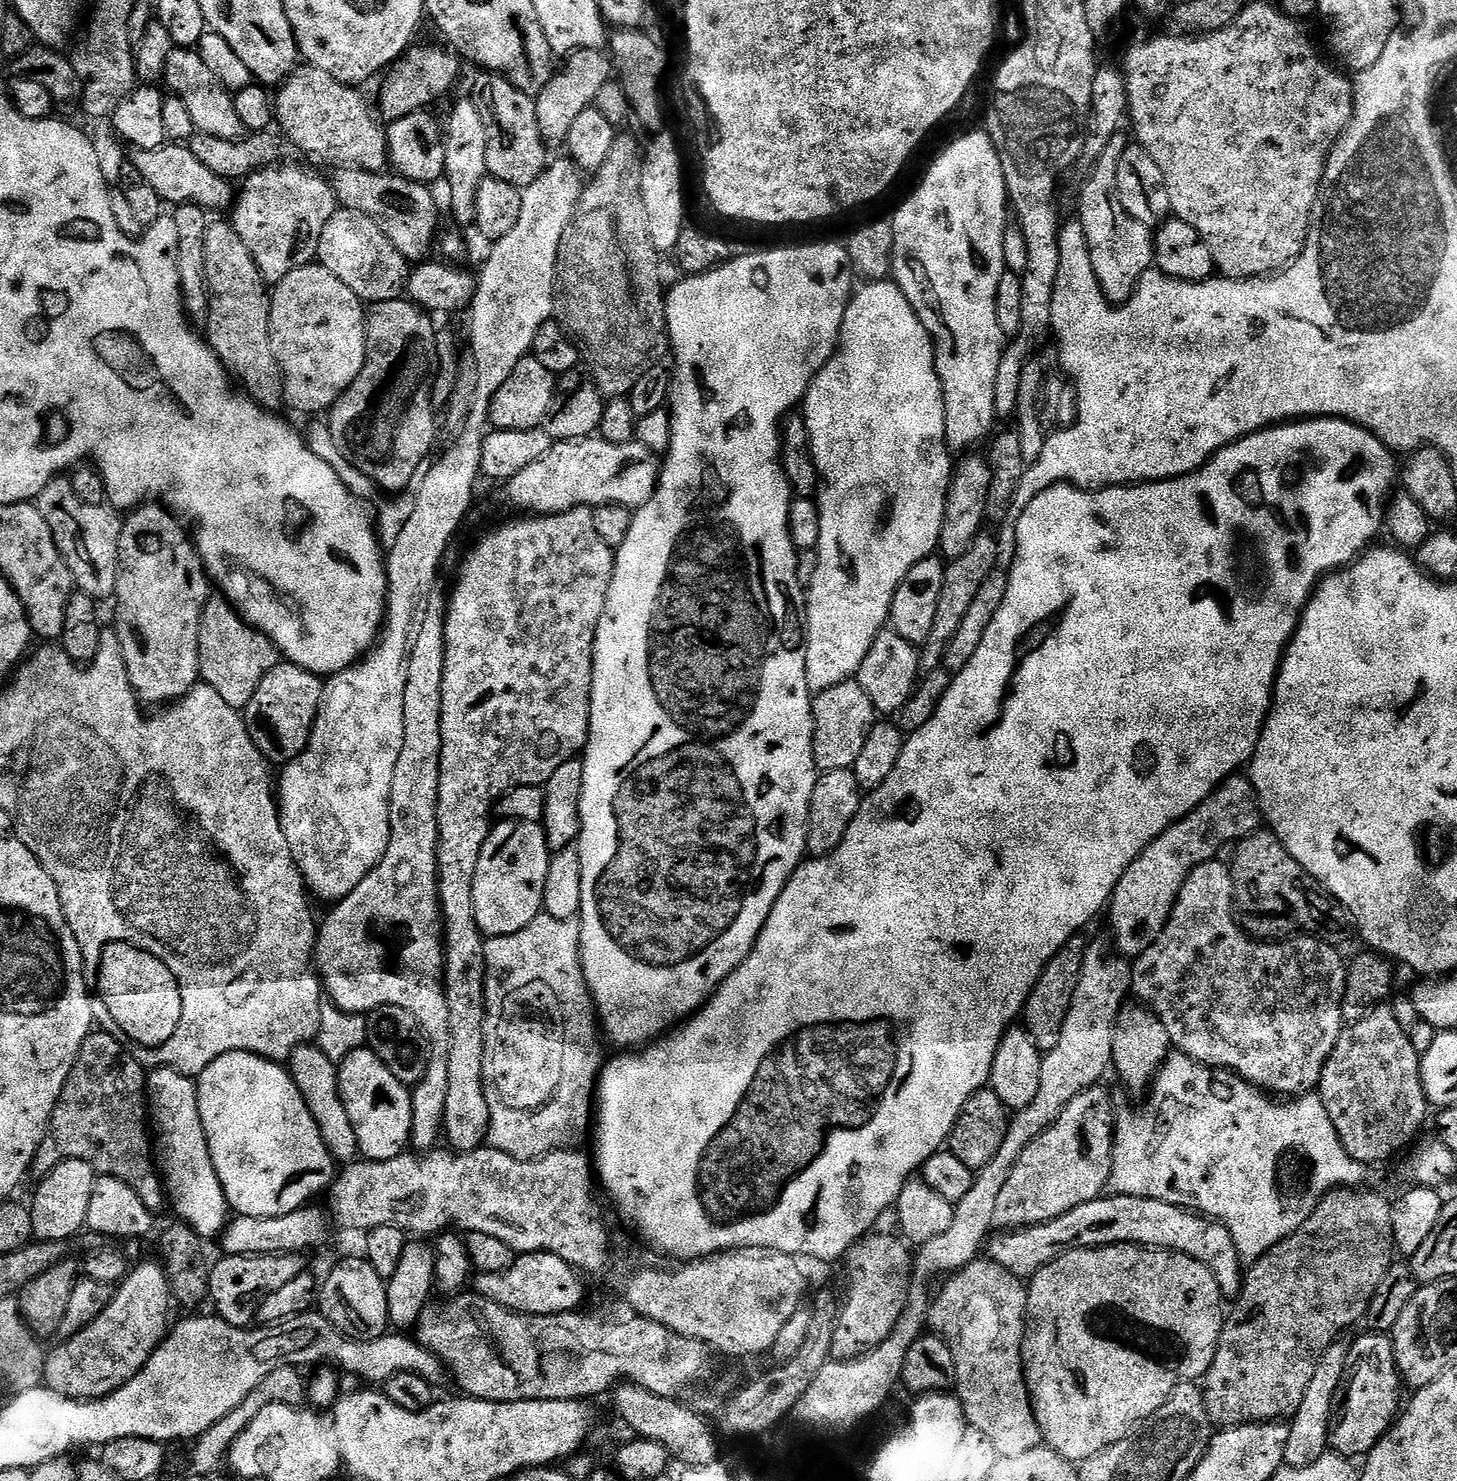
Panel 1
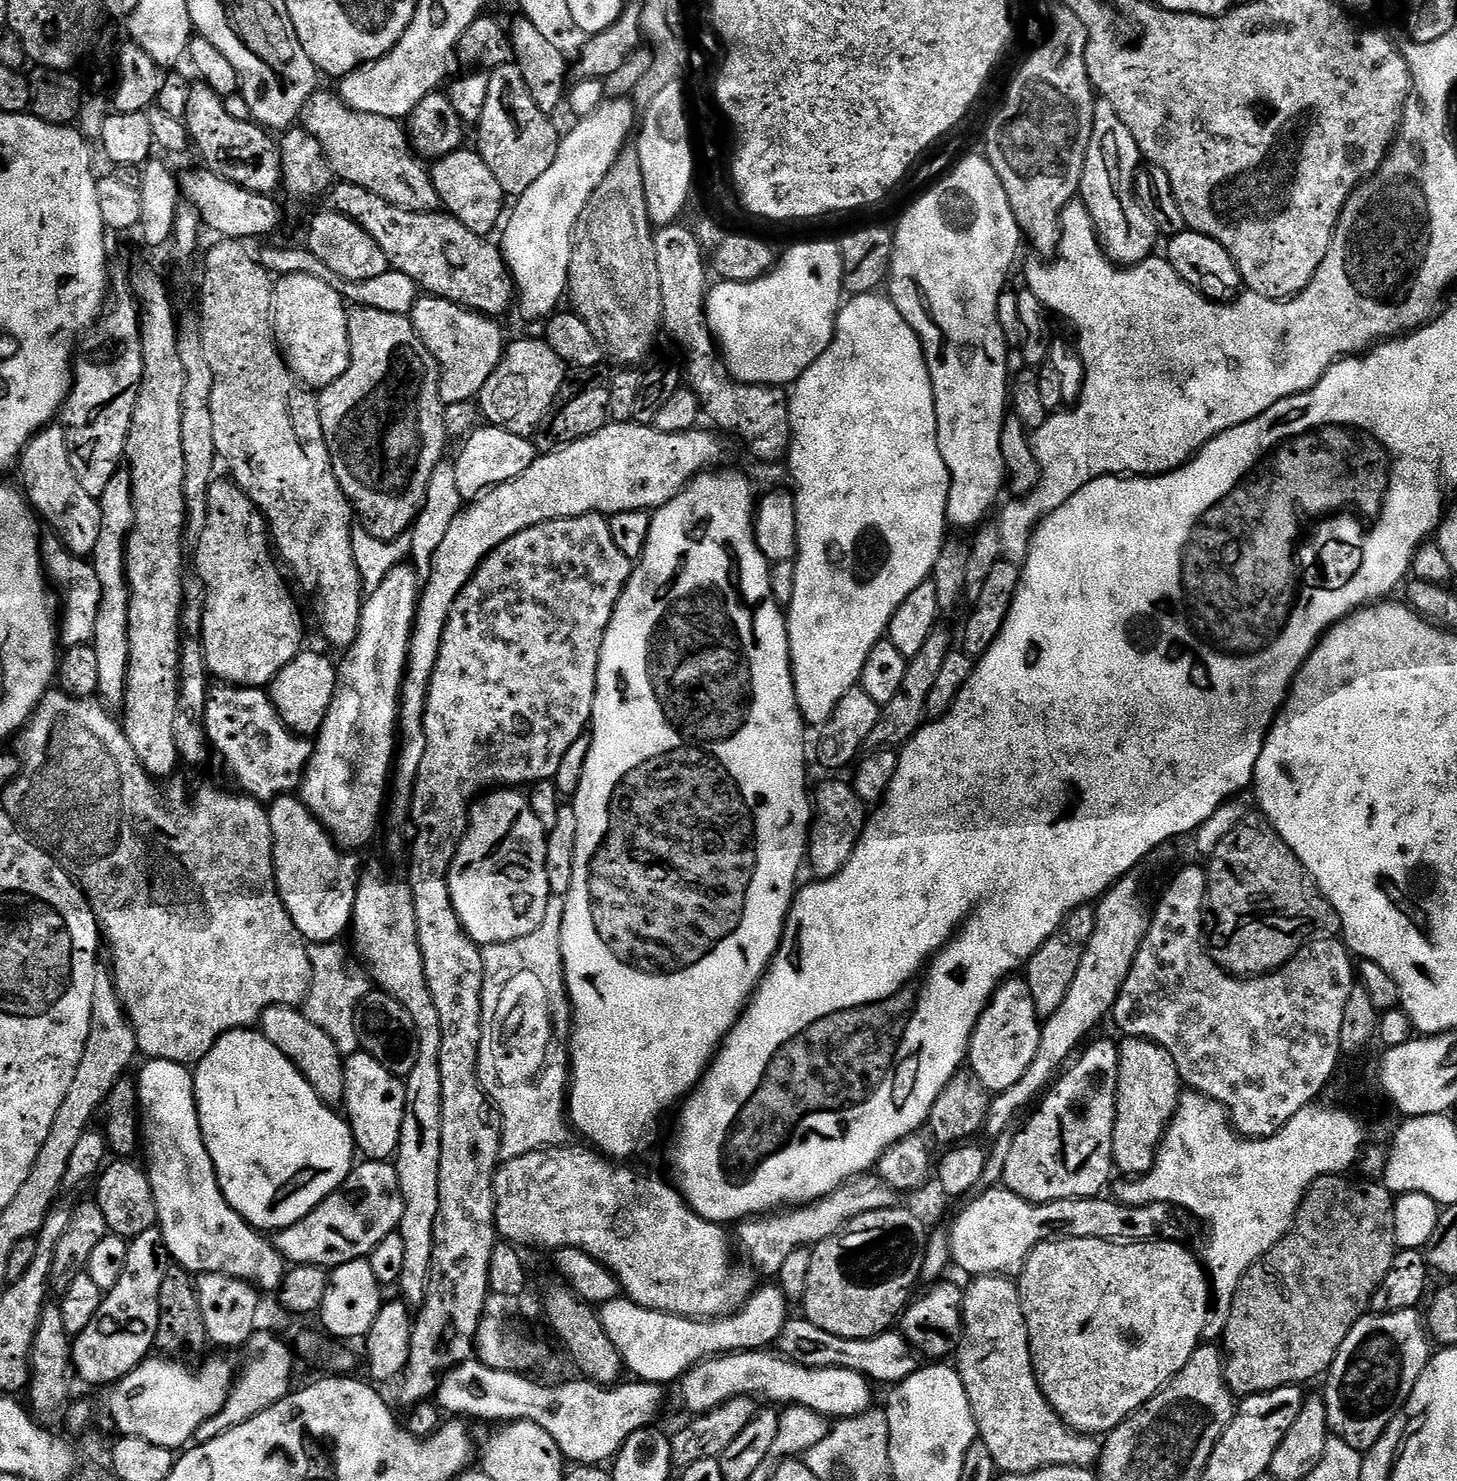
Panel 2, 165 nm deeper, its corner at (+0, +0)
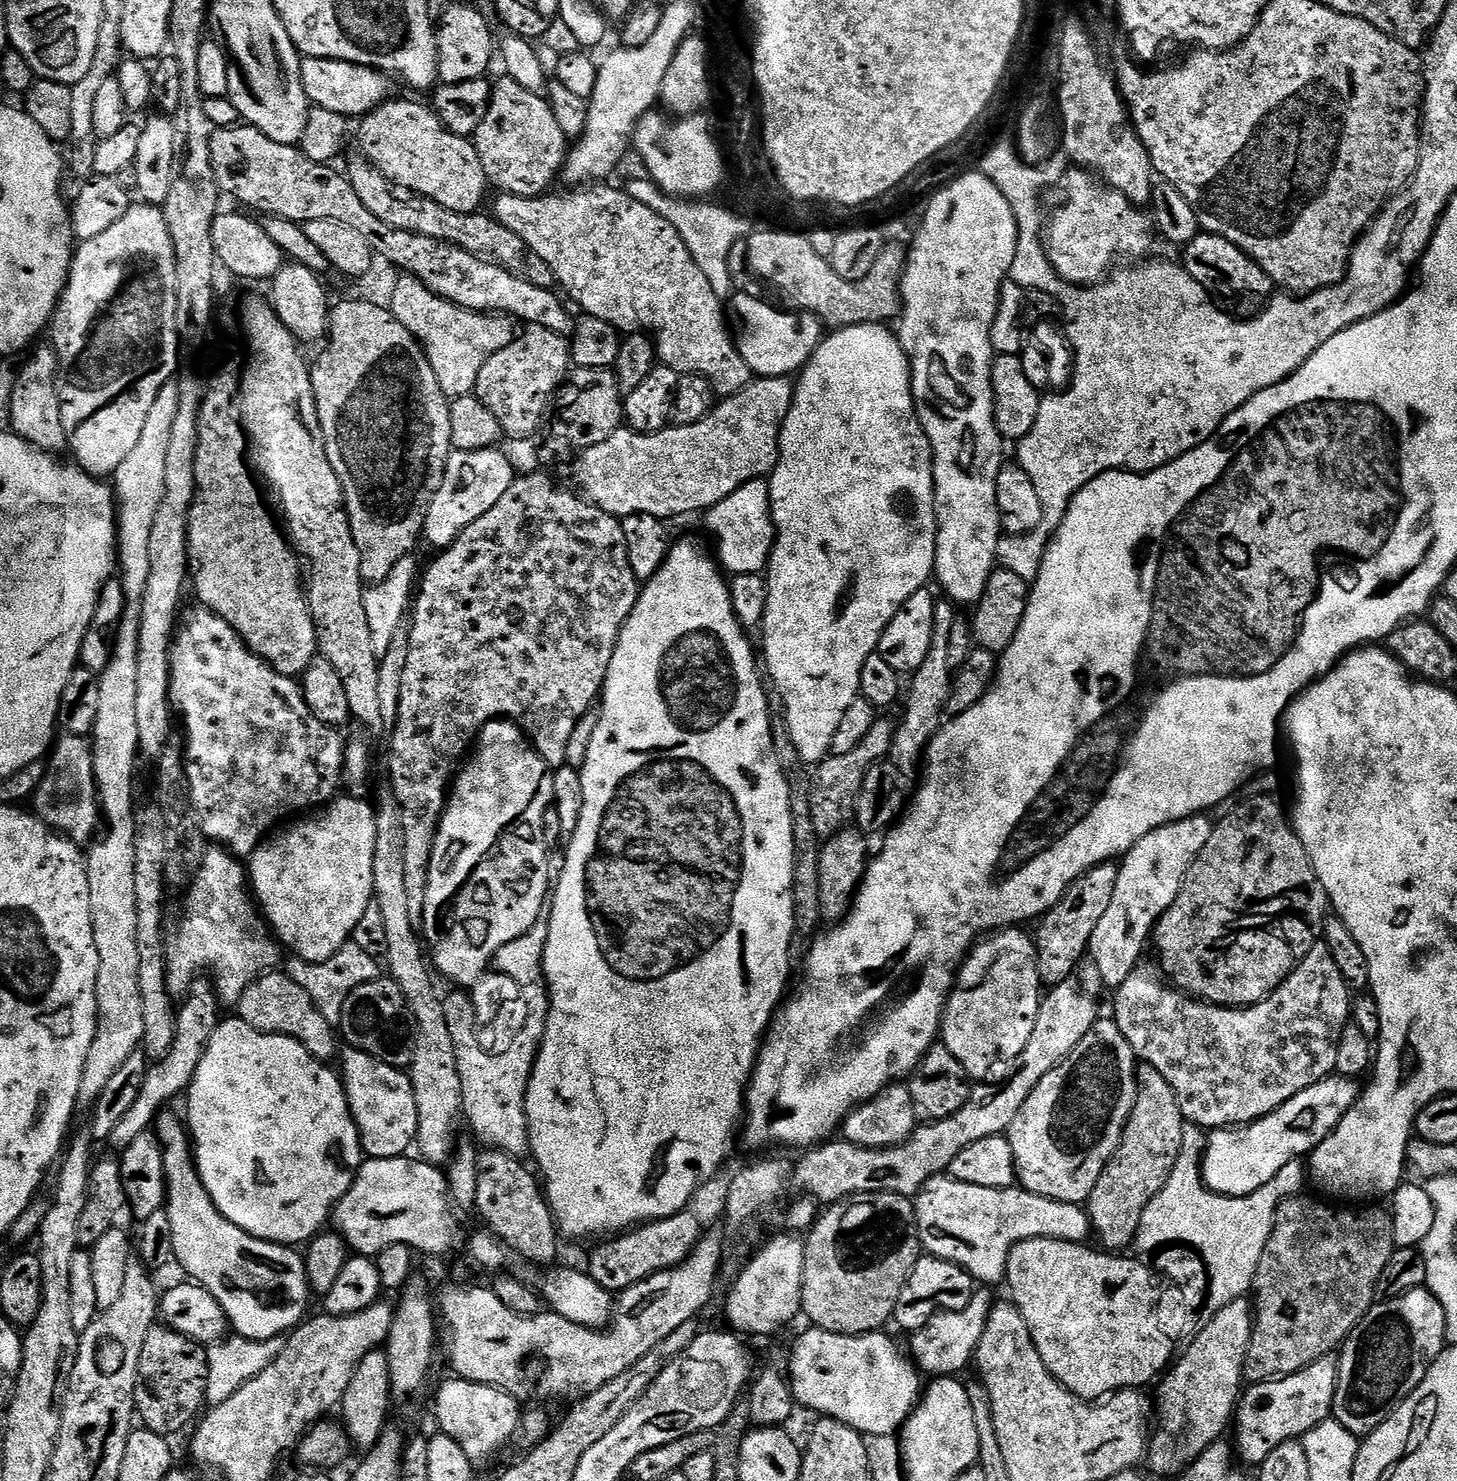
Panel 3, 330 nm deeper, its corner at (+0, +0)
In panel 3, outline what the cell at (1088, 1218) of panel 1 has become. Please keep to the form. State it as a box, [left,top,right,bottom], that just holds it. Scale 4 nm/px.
[914,1174,1093,1286]

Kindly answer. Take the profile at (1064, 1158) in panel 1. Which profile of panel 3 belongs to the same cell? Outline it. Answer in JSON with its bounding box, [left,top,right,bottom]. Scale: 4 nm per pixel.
[1007,1019,1138,1205]

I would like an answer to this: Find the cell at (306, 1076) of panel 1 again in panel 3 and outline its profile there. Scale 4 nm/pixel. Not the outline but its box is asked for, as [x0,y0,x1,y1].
[238,970,337,1062]

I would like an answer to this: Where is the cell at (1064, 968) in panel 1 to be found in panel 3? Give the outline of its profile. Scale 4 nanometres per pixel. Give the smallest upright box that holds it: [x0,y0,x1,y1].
[1034,863,1119,989]

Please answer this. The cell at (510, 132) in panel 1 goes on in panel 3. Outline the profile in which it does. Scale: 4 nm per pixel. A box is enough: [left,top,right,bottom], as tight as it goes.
[474,78,570,198]

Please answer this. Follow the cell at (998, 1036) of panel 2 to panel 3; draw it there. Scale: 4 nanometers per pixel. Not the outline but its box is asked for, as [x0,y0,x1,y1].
[942,926,1042,1082]

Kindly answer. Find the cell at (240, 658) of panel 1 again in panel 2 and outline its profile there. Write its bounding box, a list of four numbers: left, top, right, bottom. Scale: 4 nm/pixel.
[194,479,304,689]

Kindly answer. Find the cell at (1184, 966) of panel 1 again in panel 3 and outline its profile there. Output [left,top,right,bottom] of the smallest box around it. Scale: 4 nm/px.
[1114,942,1354,1130]

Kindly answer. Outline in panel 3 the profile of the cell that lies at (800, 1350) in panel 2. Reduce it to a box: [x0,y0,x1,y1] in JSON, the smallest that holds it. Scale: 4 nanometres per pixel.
[907,1287,994,1377]

